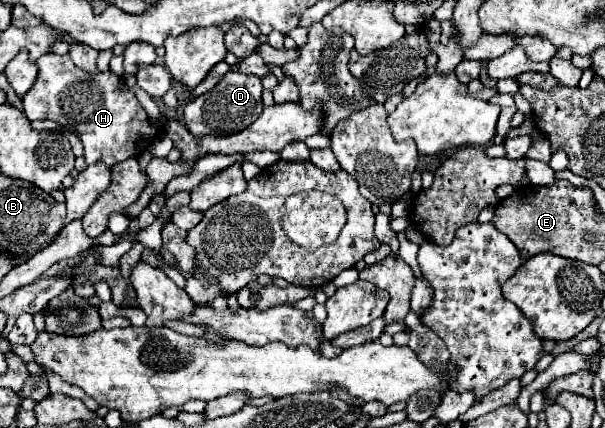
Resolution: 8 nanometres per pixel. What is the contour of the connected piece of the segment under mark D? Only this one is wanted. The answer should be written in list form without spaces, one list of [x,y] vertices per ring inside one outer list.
[[[228,72],[214,90],[196,96],[190,100],[184,108],[184,122],[186,128],[194,136],[204,136],[204,134],[214,134],[214,136],[224,136],[224,134],[234,134],[250,126],[260,114],[262,114],[262,80],[254,74],[242,74],[242,72]]]

